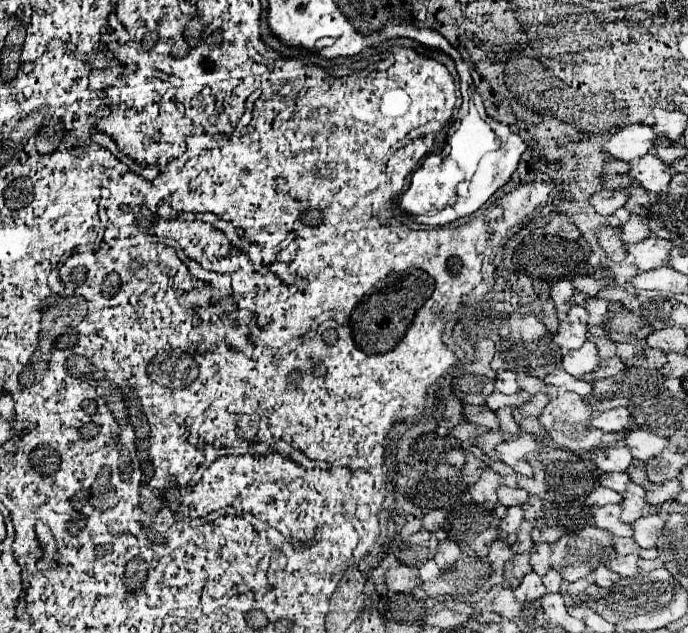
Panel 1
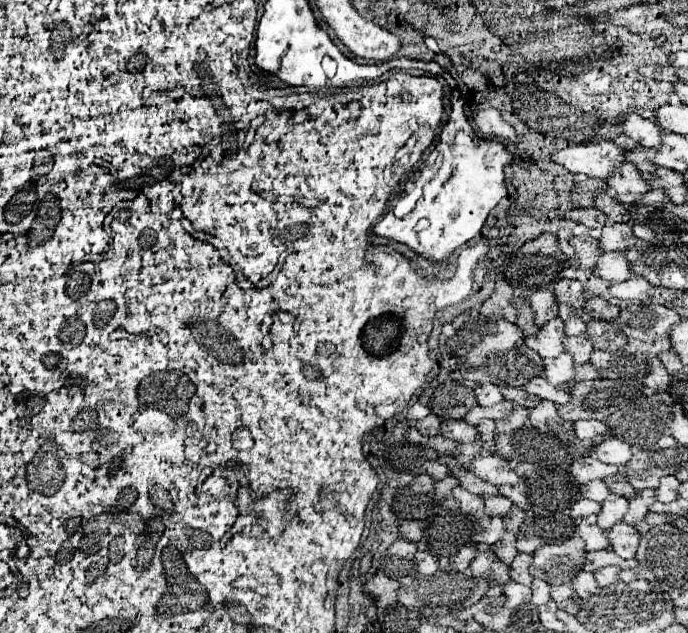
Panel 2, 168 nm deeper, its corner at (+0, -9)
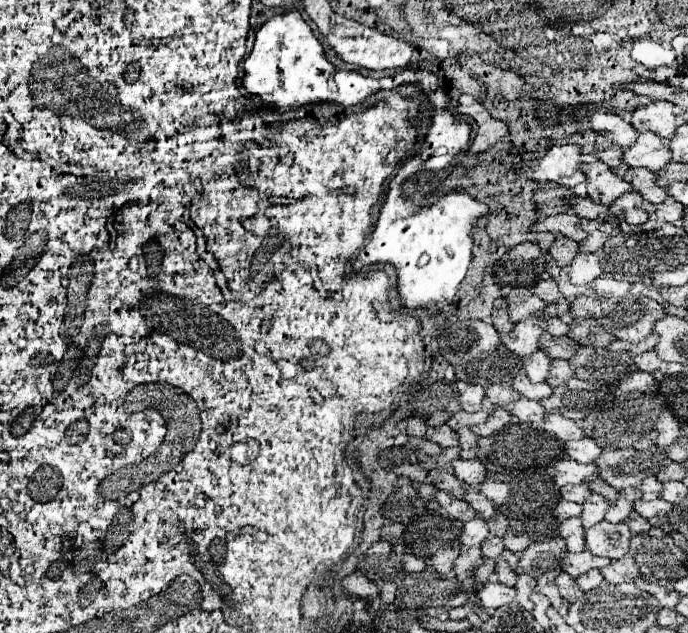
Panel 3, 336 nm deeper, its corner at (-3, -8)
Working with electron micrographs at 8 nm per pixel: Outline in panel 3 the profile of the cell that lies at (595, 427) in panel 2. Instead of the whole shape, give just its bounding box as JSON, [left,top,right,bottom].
[541,416,583,440]

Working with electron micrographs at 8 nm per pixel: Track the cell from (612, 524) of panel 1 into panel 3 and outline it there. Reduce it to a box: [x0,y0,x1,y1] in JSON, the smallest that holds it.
[559,518,585,552]

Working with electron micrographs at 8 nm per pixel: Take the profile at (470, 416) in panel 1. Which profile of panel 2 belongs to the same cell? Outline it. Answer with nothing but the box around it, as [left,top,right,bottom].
[440,419,480,443]

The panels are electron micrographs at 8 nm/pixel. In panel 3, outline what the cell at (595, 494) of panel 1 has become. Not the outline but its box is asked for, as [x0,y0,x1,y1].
[553,502,583,520]

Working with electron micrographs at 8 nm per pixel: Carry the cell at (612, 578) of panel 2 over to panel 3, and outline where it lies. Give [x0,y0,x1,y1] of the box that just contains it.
[575,570,603,592]

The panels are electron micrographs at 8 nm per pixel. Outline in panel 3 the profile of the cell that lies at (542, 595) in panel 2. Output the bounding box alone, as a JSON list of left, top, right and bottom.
[513,574,535,610]

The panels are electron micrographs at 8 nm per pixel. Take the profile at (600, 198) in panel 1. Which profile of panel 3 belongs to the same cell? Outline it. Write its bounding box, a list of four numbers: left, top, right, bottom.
[529,214,585,242]

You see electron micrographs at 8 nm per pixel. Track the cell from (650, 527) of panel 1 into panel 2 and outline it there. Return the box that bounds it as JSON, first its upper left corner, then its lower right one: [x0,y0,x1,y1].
[606,523,642,559]

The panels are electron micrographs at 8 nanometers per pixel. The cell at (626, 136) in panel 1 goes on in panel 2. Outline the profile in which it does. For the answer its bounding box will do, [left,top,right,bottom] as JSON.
[552,141,626,179]

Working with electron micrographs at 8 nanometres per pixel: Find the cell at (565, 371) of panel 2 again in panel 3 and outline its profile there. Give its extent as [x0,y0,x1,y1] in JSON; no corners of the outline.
[521,350,549,382]

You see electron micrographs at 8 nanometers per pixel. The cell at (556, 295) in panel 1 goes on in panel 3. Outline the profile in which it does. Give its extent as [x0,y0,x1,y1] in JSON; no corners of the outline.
[507,288,545,322]

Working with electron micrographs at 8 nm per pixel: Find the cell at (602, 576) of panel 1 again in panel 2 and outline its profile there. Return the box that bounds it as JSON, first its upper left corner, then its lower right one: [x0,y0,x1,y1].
[574,571,600,599]

